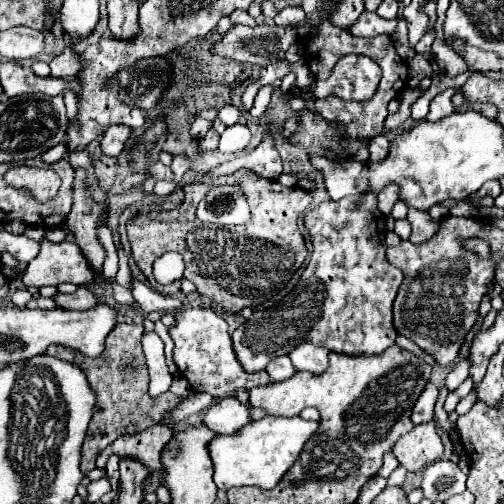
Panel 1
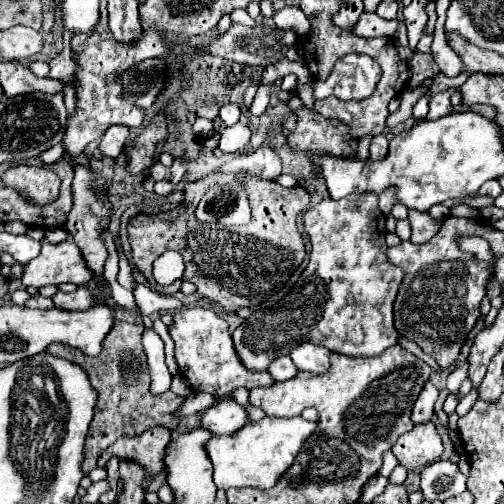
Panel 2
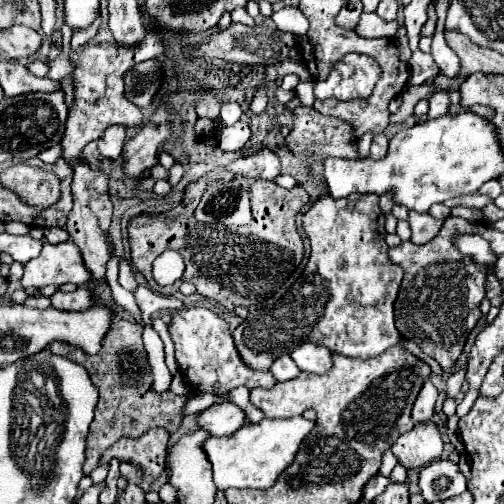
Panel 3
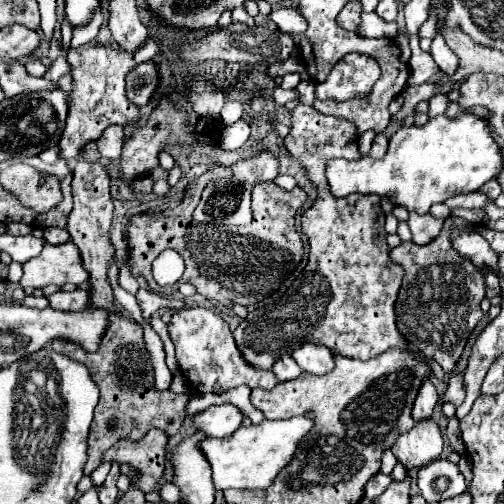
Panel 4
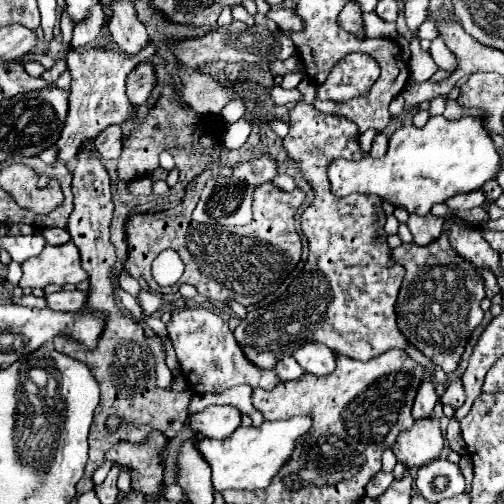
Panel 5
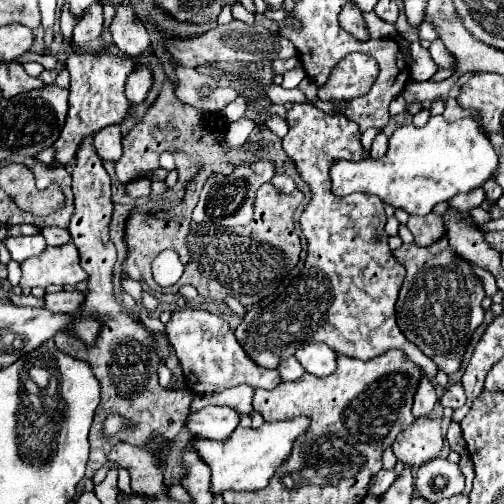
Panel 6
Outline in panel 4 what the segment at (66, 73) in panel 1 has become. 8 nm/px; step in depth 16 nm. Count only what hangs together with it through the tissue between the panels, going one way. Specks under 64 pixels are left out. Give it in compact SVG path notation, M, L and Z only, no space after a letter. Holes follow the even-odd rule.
M66 50L54 60L52 66L44 75L44 78L57 82L60 77L65 75L66 73L70 73L70 66L68 66L68 60L66 60Z

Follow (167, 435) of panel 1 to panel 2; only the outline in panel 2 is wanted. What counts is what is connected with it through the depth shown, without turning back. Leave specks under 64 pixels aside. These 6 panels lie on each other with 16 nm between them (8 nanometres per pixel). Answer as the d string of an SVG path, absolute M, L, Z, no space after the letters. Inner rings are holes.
M150 428L150 432L144 432L144 436L138 438L120 438L116 444L106 448L110 456L116 456L118 460L136 460L140 466L144 466L146 476L142 482L142 488L146 490L154 476L158 476L164 470L164 448L170 440L170 432L166 428Z

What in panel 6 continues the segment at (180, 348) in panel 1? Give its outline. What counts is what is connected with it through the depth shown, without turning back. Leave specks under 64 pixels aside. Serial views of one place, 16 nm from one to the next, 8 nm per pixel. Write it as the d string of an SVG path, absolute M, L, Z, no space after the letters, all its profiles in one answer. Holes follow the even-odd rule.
M192 308L178 310L172 314L170 322L166 324L166 332L182 364L186 386L192 388L196 394L222 392L226 388L234 388L240 384L272 390L282 382L278 370L268 370L256 364L246 354L246 350L236 340L230 324L220 316L214 316L206 310L192 310Z

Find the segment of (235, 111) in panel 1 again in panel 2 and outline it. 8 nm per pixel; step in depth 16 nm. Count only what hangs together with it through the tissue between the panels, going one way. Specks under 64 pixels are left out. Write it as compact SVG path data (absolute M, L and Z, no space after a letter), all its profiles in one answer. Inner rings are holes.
M228 103L222 106L219 112L219 118L228 127L239 121L242 114L240 107L234 103Z

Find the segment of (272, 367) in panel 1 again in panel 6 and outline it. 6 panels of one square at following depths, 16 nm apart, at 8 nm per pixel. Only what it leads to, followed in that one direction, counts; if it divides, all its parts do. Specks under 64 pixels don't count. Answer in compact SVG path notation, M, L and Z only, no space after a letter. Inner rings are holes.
M292 356L292 358L284 360L284 364L278 366L278 372L280 372L282 380L296 380L296 378L300 378L306 370L304 370L302 364Z

